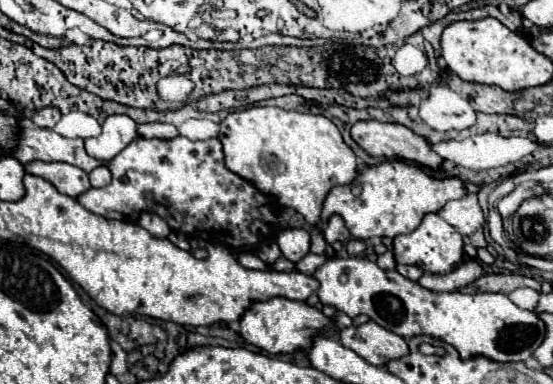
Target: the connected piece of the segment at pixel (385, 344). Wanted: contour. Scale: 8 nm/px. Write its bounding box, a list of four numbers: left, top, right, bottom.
[340,321,408,367]

